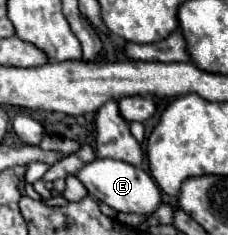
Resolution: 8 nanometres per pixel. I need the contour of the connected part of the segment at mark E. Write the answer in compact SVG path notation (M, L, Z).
M95 158L87 166L83 166L75 176L85 184L85 188L95 200L111 206L117 212L131 212L131 214L147 216L153 210L157 210L157 206L161 204L161 190L155 184L155 180L145 170L135 168L127 162L119 162L111 158Z

